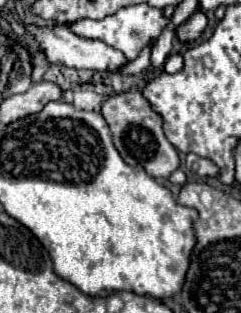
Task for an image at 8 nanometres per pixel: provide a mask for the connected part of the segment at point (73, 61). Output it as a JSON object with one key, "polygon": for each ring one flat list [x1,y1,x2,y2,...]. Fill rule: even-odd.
{"polygon":[[27,25,27,31,31,31,39,39,39,43,45,49,45,53,47,53,51,63,61,63,61,65,75,67,75,69,95,69,95,71,101,71,101,73,117,73,117,71,121,71,121,67,125,67,129,63,129,59,123,53,117,53,117,49,105,45,103,41,77,37,65,25,55,25,55,27,33,27,33,25]]}

